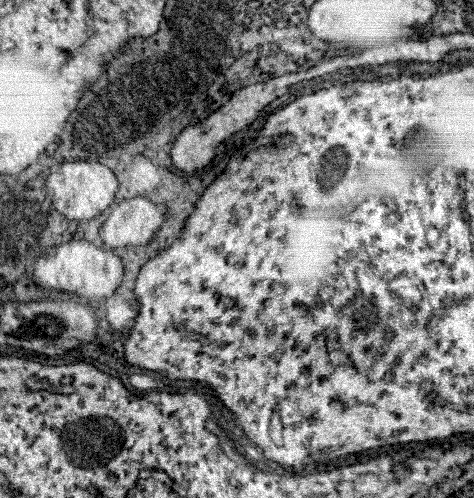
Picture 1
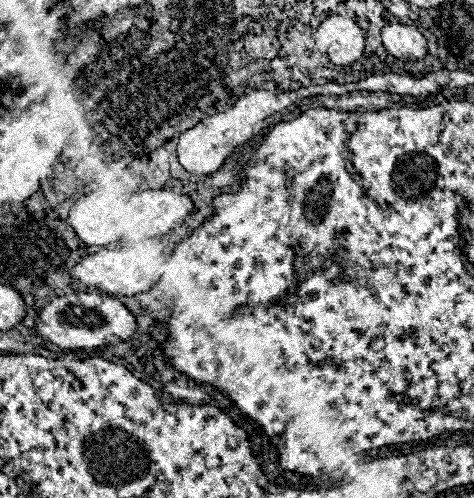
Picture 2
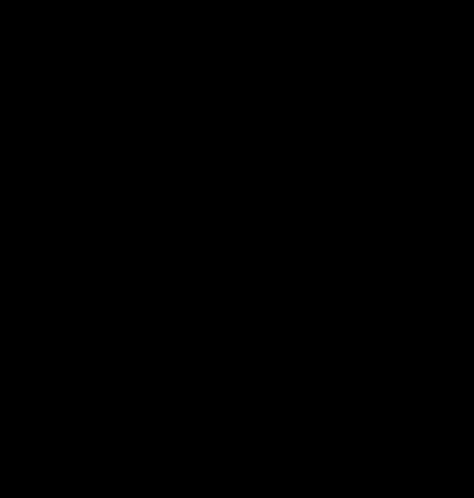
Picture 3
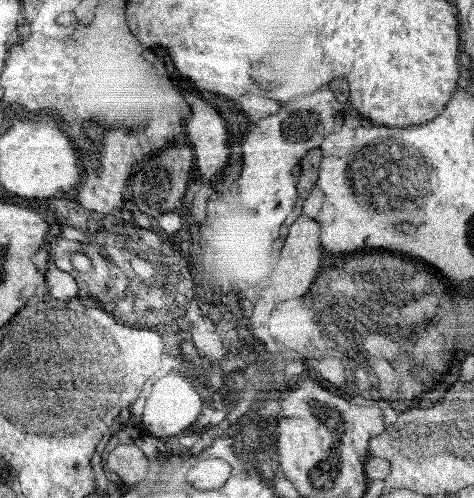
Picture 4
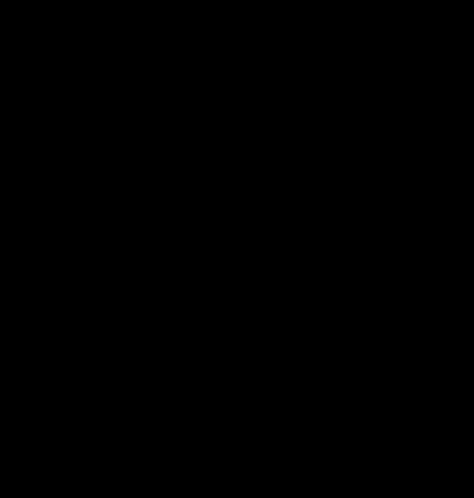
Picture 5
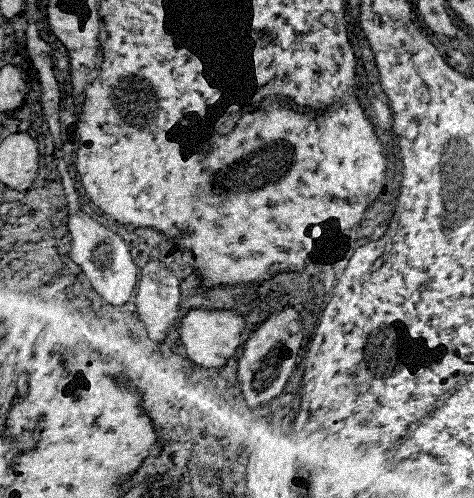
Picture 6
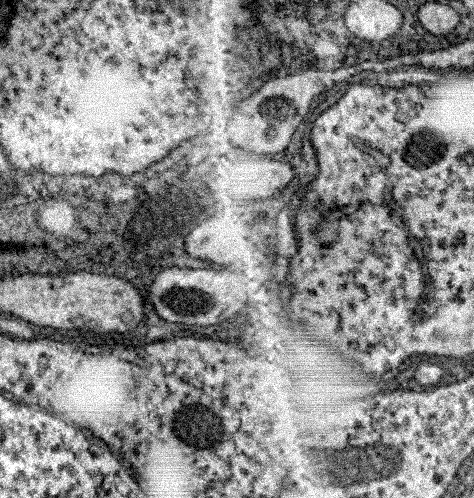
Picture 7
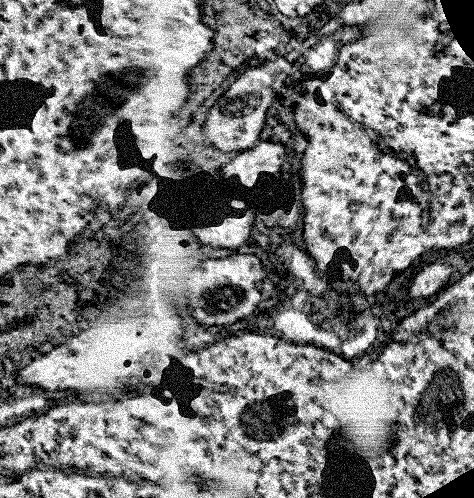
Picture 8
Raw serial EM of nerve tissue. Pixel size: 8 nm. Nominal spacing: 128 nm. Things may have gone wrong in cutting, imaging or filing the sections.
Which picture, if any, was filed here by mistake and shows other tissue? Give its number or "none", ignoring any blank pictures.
4

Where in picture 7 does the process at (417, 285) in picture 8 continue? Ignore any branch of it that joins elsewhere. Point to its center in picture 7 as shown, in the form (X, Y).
(428, 374)

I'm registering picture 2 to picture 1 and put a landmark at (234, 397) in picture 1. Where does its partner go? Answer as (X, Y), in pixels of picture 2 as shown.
(252, 421)

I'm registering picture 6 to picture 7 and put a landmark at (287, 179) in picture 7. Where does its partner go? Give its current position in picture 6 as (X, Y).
(164, 241)

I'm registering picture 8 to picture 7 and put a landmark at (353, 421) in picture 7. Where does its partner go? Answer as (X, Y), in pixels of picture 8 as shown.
(393, 372)

